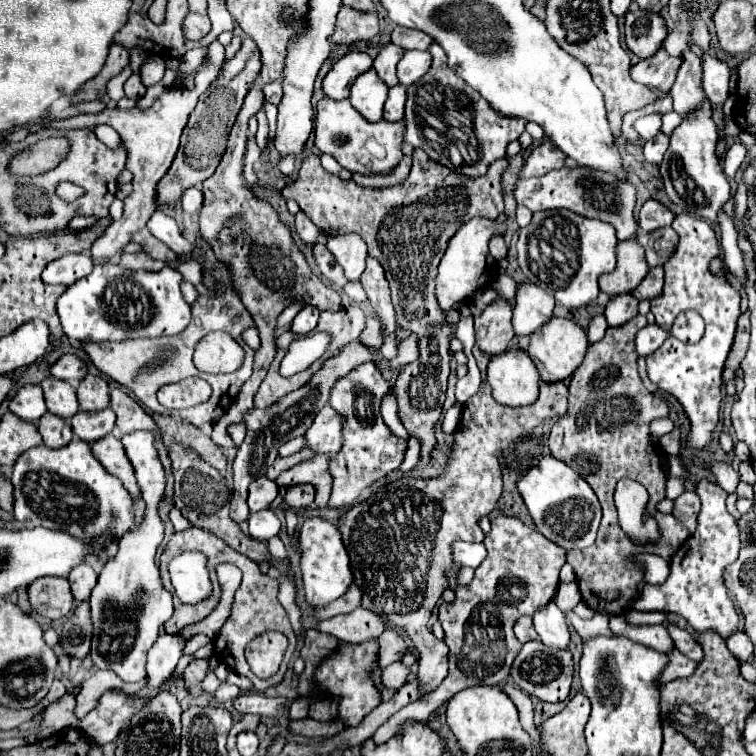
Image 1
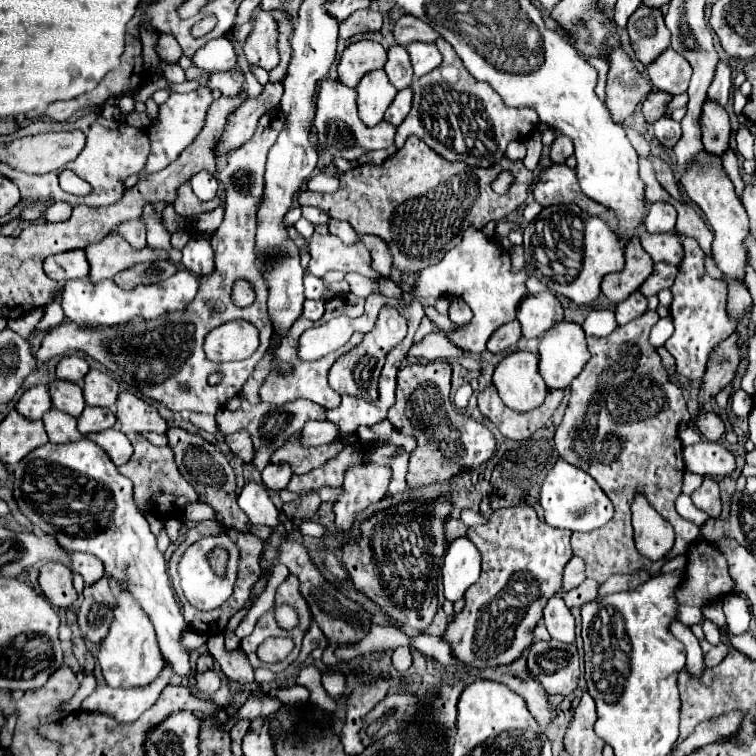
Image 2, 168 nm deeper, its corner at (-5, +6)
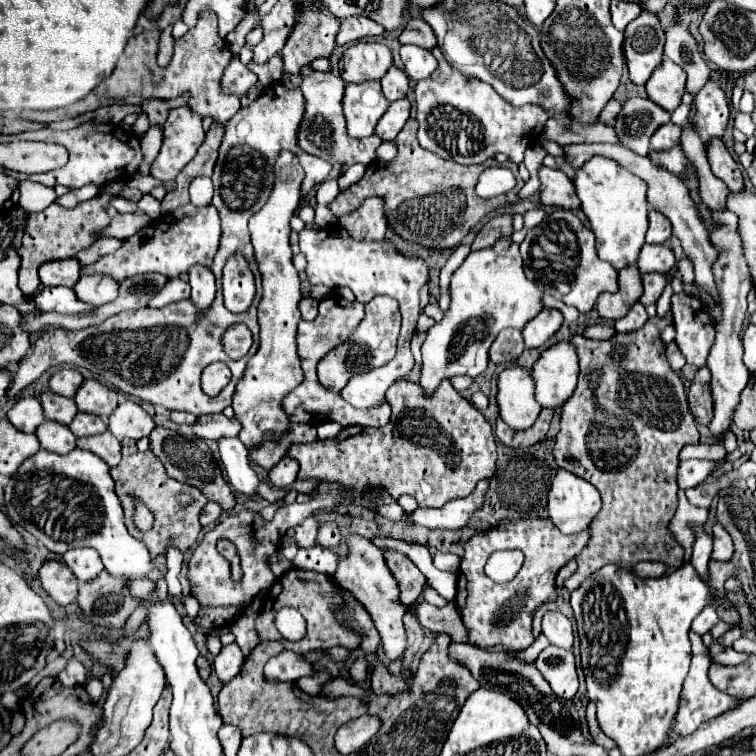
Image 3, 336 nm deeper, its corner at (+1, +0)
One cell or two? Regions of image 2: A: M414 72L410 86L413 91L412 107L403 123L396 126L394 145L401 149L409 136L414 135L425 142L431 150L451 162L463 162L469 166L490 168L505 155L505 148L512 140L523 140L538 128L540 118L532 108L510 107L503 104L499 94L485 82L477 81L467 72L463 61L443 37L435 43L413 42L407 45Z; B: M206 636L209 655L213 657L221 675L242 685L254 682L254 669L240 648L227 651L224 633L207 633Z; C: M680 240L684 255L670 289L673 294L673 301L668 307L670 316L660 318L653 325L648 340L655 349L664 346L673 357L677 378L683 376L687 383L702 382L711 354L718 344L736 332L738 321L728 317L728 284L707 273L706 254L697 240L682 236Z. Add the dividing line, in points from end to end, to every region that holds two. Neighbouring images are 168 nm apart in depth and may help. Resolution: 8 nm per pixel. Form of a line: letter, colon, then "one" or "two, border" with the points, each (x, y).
A: two, border (434, 43), (441, 56), (440, 63), (414, 79)
B: one
C: two, border (670, 316), (673, 331), (664, 341), (664, 345)

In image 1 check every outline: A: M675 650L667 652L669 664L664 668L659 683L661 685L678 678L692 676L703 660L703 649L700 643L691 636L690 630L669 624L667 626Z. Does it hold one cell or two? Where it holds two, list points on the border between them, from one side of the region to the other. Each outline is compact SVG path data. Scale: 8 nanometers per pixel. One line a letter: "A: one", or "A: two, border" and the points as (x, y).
A: two, border (675, 649), (687, 657), (698, 663)

